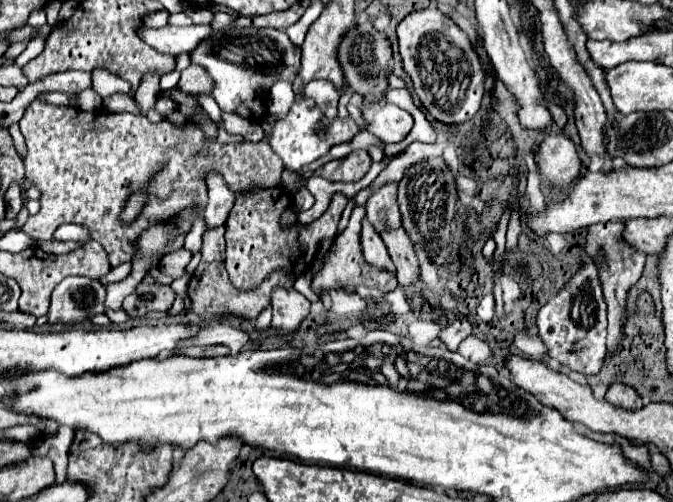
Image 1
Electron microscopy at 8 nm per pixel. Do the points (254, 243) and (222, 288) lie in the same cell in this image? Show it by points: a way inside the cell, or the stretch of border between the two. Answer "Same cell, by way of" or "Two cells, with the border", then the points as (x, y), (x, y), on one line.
Two cells, with the border (224, 226), (226, 229), (225, 269), (234, 287), (242, 291), (249, 291), (259, 287), (260, 283), (263, 283), (264, 279), (272, 271), (284, 271)

